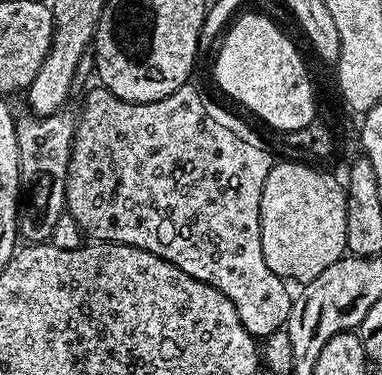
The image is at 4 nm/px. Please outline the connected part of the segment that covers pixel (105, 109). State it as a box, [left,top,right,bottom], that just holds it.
[66,89,294,337]

